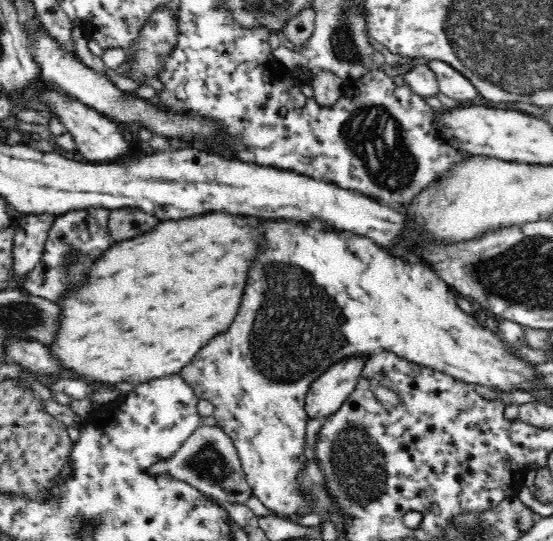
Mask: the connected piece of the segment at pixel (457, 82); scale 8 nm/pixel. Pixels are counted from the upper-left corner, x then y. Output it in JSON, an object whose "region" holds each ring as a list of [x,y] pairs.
{"region":[[[430,60],[428,64],[436,72],[439,90],[446,96],[464,102],[479,94],[476,85],[451,64],[441,60]]]}

